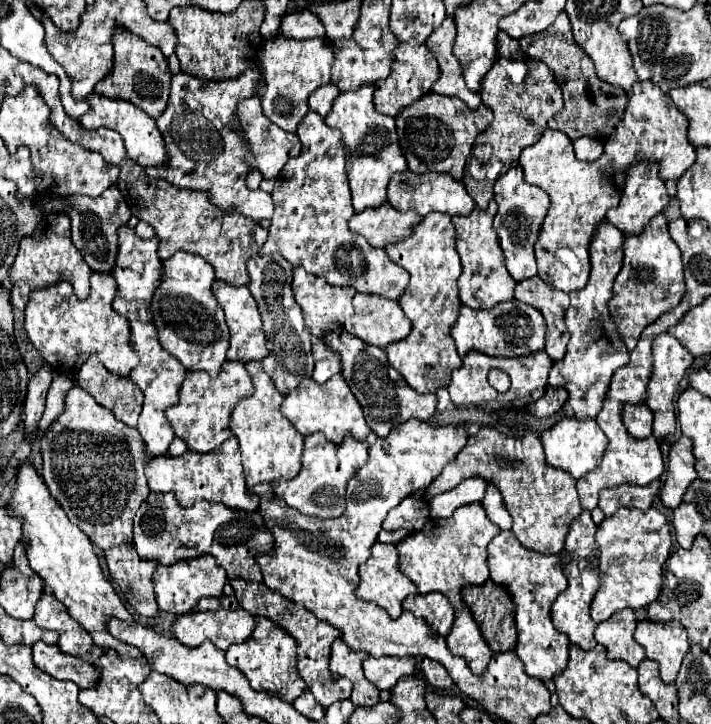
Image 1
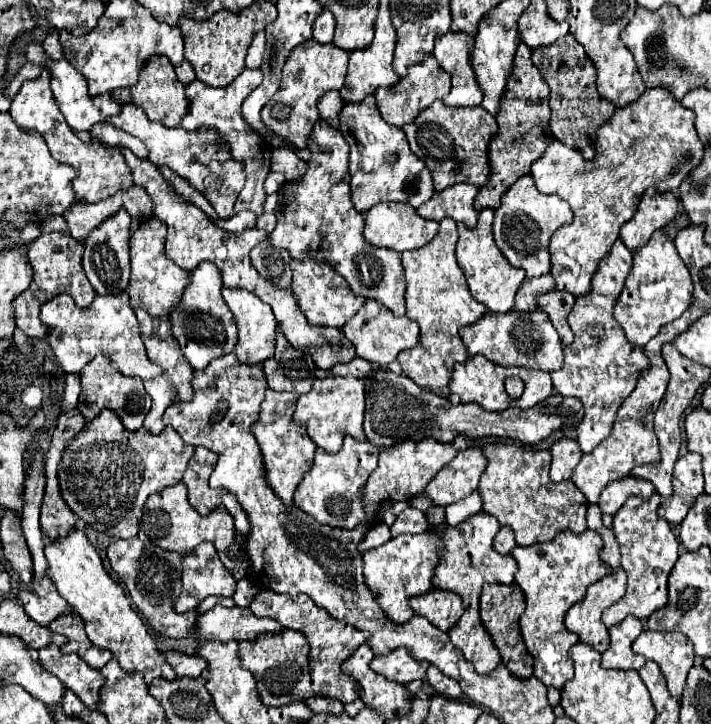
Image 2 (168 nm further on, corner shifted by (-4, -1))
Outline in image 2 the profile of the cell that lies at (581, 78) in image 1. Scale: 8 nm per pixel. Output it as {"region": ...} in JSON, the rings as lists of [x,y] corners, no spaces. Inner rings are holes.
{"region":[[[567,33],[565,37],[561,37],[561,41],[555,41],[553,45],[533,49],[531,59],[543,79],[547,81],[547,85],[551,87],[553,113],[549,125],[555,139],[559,139],[571,149],[583,149],[587,145],[593,145],[597,139],[597,129],[613,117],[617,107],[597,93],[595,67],[593,61],[587,57],[585,49],[577,43],[571,33]]]}

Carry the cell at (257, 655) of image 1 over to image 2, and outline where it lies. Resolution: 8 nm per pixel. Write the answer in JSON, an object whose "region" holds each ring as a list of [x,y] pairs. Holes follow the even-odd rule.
{"region":[[[283,629],[279,633],[267,633],[255,641],[239,641],[241,663],[257,679],[257,691],[265,705],[281,707],[295,701],[305,701],[313,695],[309,681],[309,663],[307,663],[307,639],[303,633],[293,629]]]}

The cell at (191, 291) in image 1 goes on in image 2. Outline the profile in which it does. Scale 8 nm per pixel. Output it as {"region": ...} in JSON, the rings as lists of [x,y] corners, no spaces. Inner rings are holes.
{"region":[[[201,263],[197,269],[189,271],[189,287],[185,287],[181,301],[171,309],[171,333],[177,339],[185,359],[197,371],[205,369],[213,359],[223,357],[233,351],[237,343],[237,327],[233,313],[221,297],[221,275],[213,263]]]}

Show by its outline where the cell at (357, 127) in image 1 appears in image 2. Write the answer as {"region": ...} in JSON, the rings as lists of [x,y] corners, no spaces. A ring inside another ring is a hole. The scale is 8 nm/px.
{"region":[[[373,95],[365,97],[361,103],[345,103],[339,113],[339,121],[339,131],[351,147],[351,197],[357,211],[365,213],[381,201],[399,201],[419,207],[435,193],[431,173],[427,171],[425,163],[419,161],[409,149],[403,129],[397,129],[381,119]]]}

